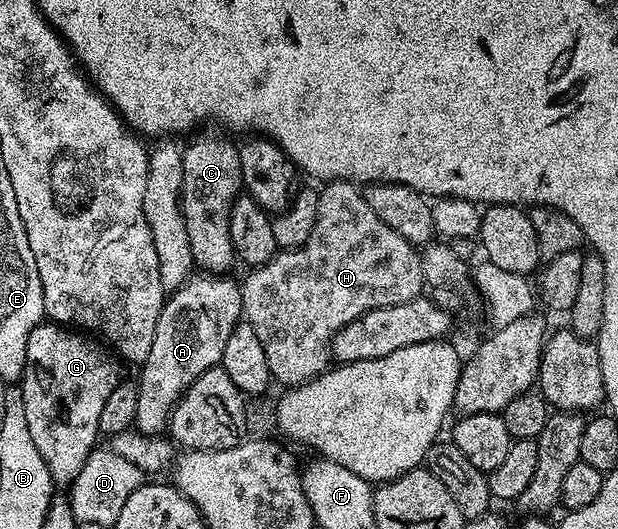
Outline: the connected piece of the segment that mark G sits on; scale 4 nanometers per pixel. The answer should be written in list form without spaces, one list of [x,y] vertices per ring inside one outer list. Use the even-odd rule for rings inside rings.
[[[60,324],[36,326],[27,340],[25,371],[19,383],[23,392],[23,409],[27,411],[27,428],[31,432],[31,440],[35,440],[35,448],[39,448],[39,456],[43,456],[43,464],[47,464],[47,472],[51,472],[51,480],[57,488],[65,488],[73,483],[88,457],[95,451],[103,404],[123,380],[123,374],[117,367],[118,359],[104,345],[101,347],[96,344],[101,345],[92,337]]]

